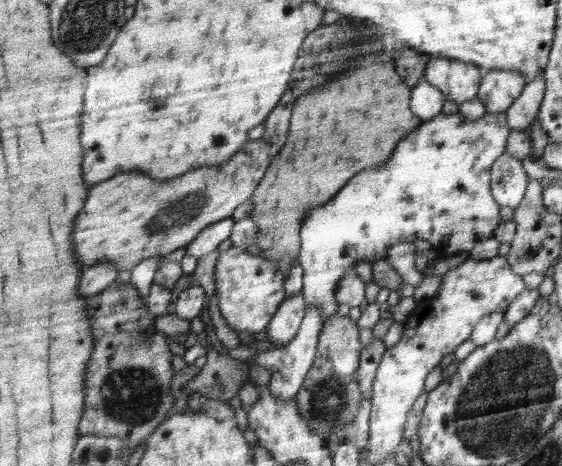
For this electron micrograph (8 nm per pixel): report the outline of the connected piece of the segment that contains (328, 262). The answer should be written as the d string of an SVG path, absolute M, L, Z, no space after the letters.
M457 112L456 114L446 115L439 113L437 116L432 117L429 120L422 120L421 124L414 130L409 131L401 140L398 140L396 148L393 149L392 156L389 157L381 166L374 166L373 168L365 169L362 172L358 172L338 193L332 200L327 201L325 204L314 206L306 215L305 220L302 220L301 227L301 251L297 257L297 262L302 266L303 270L303 297L306 302L306 307L309 310L320 309L320 315L323 316L323 325L327 319L330 319L334 313L338 313L339 305L334 300L334 291L338 287L338 283L344 277L344 274L348 271L355 273L356 263L358 261L367 261L373 264L378 260L387 259L387 249L395 243L413 243L420 237L420 231L422 231L422 239L428 241L435 249L440 249L436 254L436 258L440 259L443 252L453 255L467 254L479 241L488 239L493 236L494 229L501 223L501 215L499 214L499 203L494 199L491 194L491 175L490 167L497 157L500 157L502 153L506 152L506 144L508 144L509 133L512 131L512 127L508 122L508 114L506 112L484 114L480 119L470 121L466 119L462 114Z

